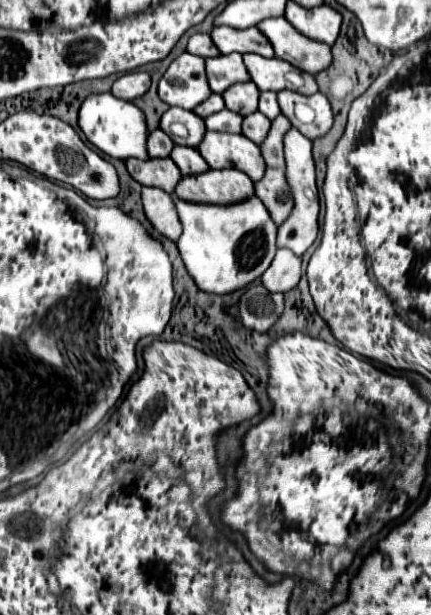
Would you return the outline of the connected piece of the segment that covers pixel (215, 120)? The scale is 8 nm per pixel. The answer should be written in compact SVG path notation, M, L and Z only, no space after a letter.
M223 108L221 112L215 112L211 116L205 118L205 126L207 130L217 130L217 132L235 132L239 134L241 132L241 120L243 116Z

